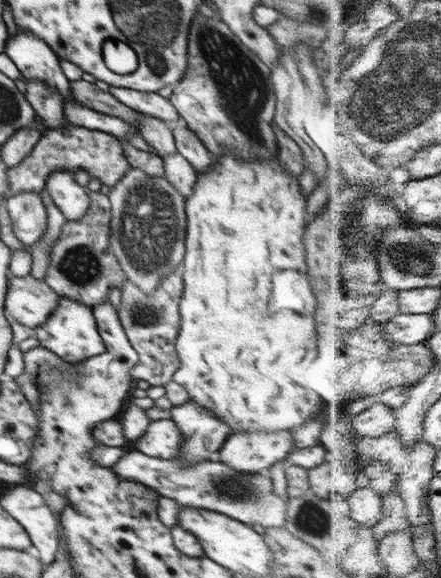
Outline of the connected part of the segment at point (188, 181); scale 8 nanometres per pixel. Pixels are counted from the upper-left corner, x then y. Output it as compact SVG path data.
M179 153L165 155L164 161L165 177L167 181L187 198L193 193L193 185L197 181L197 172L193 165Z

